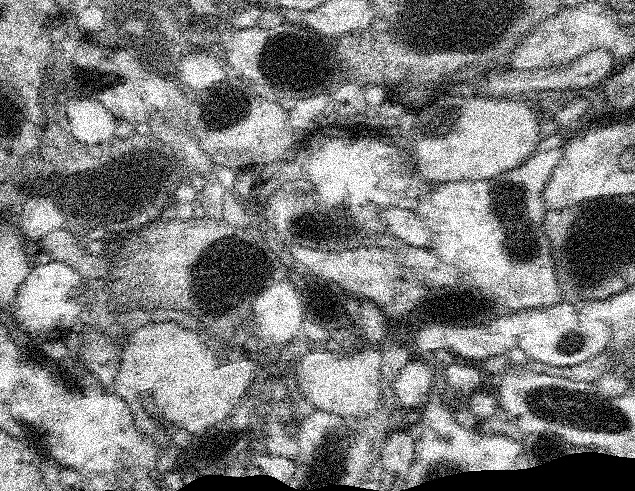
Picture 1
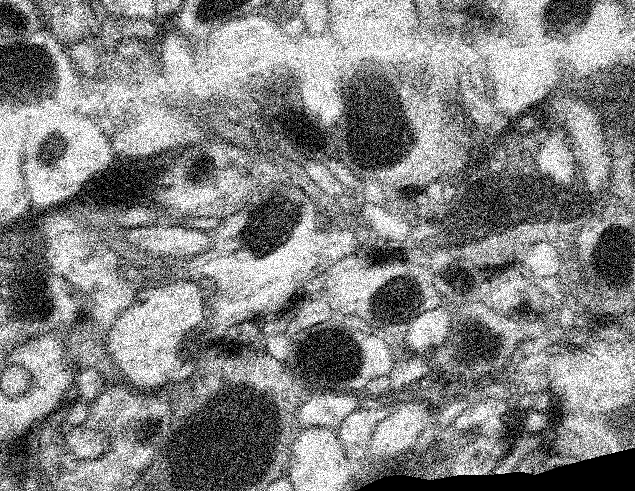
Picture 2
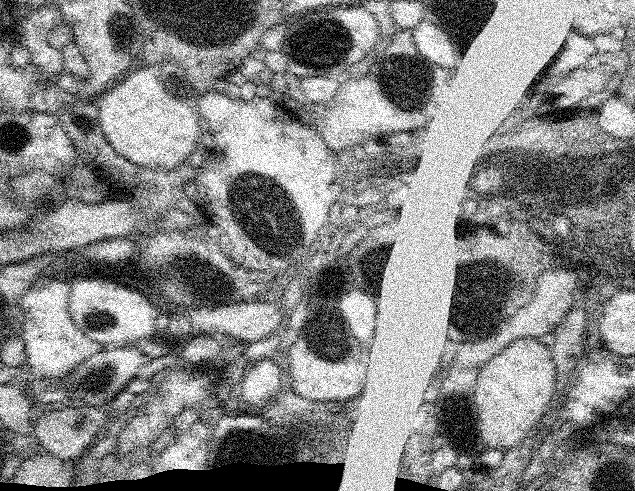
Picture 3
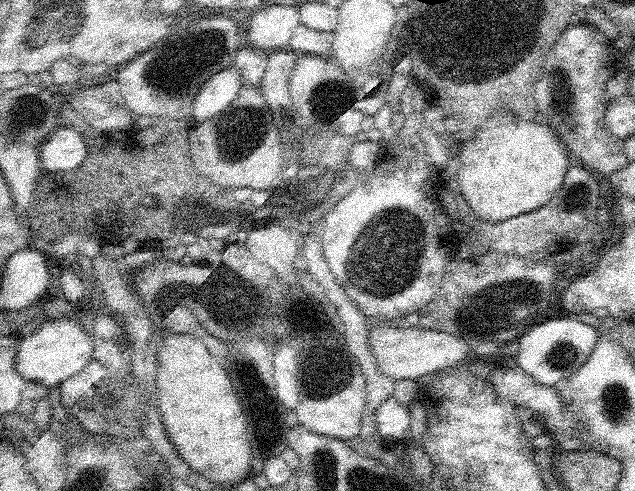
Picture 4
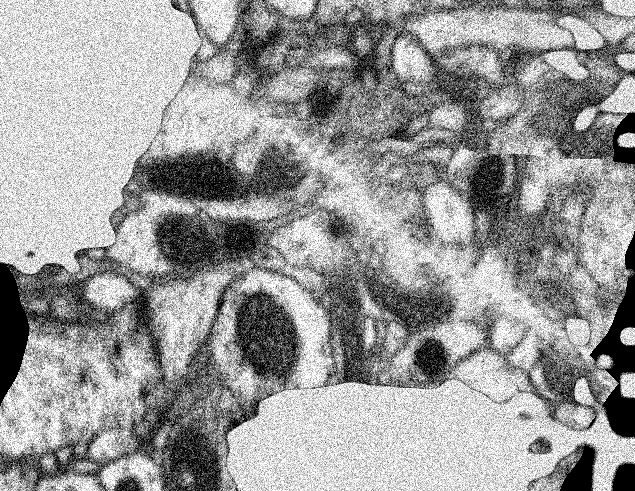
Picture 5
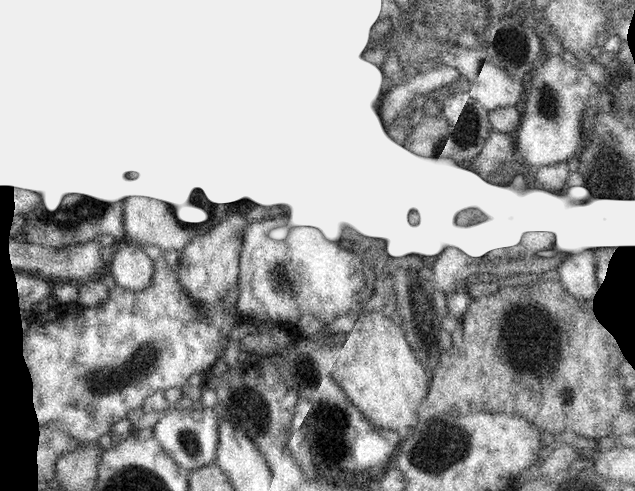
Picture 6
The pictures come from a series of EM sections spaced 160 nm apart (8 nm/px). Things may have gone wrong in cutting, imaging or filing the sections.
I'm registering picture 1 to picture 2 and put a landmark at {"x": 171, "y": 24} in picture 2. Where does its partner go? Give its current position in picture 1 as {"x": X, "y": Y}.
{"x": 401, "y": 422}

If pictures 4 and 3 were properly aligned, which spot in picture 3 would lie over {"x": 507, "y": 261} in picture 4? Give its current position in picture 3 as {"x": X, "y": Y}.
{"x": 162, "y": 226}

